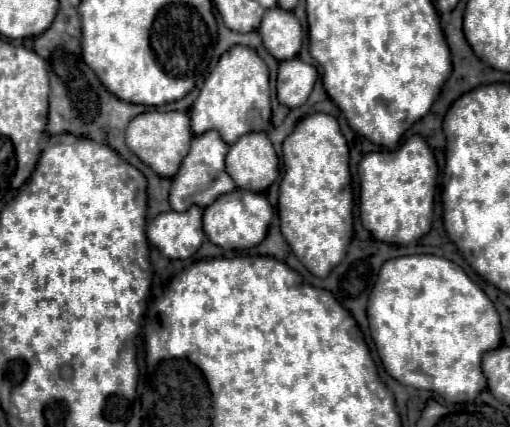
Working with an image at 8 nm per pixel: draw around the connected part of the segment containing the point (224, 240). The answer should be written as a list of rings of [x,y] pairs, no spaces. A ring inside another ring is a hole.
[[[234,190],[230,194],[220,196],[214,204],[204,210],[204,232],[210,242],[226,248],[226,250],[248,250],[258,246],[268,232],[272,220],[272,206],[262,192],[250,190]]]

